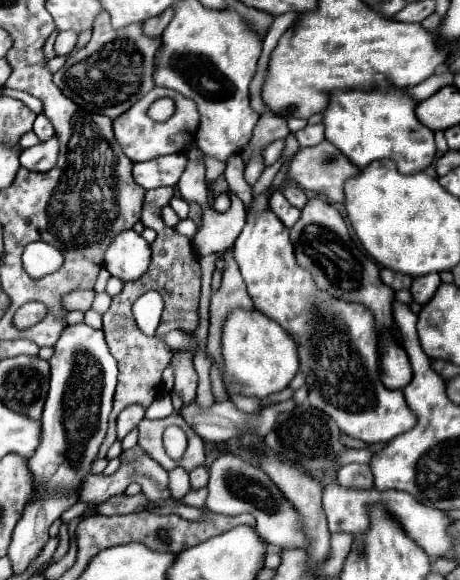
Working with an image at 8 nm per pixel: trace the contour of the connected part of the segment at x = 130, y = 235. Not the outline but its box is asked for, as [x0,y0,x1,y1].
[105,229,151,279]

